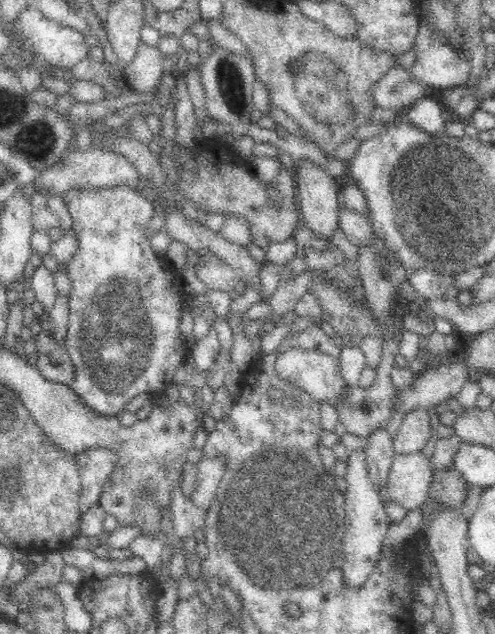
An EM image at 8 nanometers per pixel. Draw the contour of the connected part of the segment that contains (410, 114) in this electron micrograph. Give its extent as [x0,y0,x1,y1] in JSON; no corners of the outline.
[405,96,446,134]

